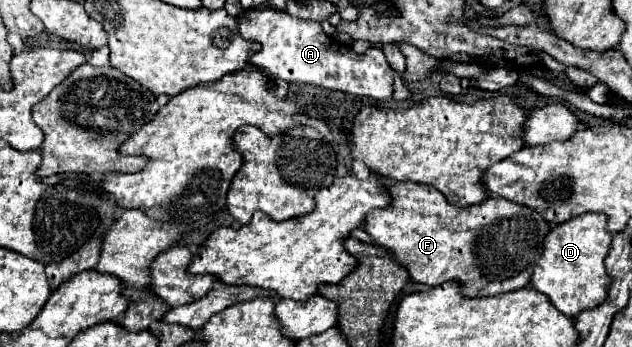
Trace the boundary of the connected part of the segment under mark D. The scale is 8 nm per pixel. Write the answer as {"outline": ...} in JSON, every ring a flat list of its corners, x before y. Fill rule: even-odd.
{"outline":[[581,214,555,228,543,240,543,254,533,268,529,286,545,294,551,304,565,316,577,316,581,310,599,306,607,298,607,284,611,278,605,272,605,256,613,234,607,232,607,216]]}

